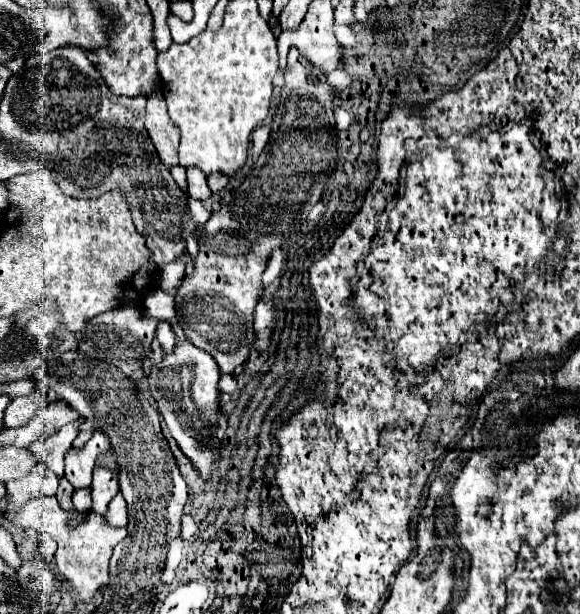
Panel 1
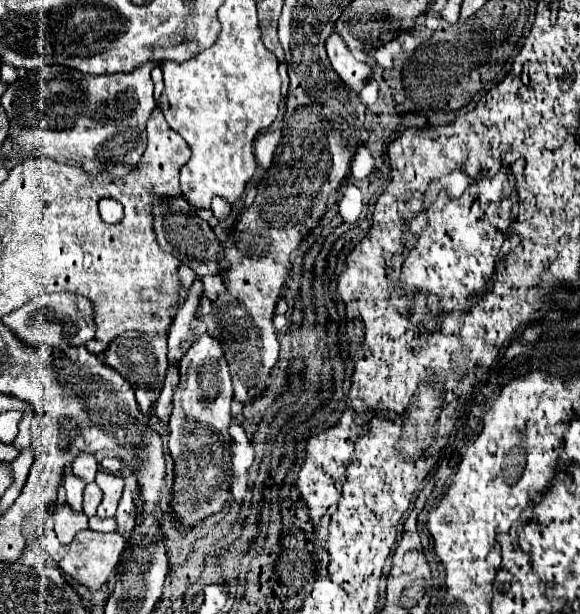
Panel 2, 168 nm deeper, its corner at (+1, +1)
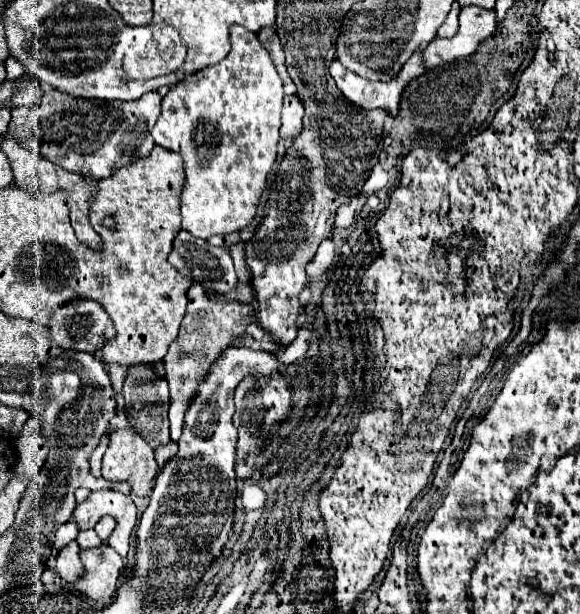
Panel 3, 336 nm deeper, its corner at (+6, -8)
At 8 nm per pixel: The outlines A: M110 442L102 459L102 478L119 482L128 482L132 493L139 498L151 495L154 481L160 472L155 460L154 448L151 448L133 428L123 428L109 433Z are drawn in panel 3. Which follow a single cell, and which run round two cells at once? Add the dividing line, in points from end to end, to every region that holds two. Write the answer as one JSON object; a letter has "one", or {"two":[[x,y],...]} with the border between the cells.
{"A":"one"}

